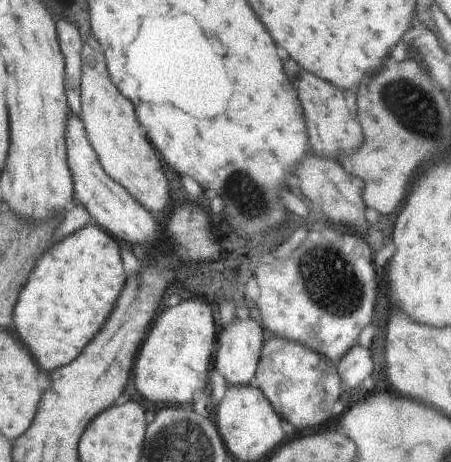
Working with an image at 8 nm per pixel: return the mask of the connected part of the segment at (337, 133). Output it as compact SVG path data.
M290 57L287 61L287 75L295 85L302 102L311 152L324 158L337 159L345 152L358 151L365 141L365 135L358 117L357 87L341 89L306 69L301 69L299 64Z

